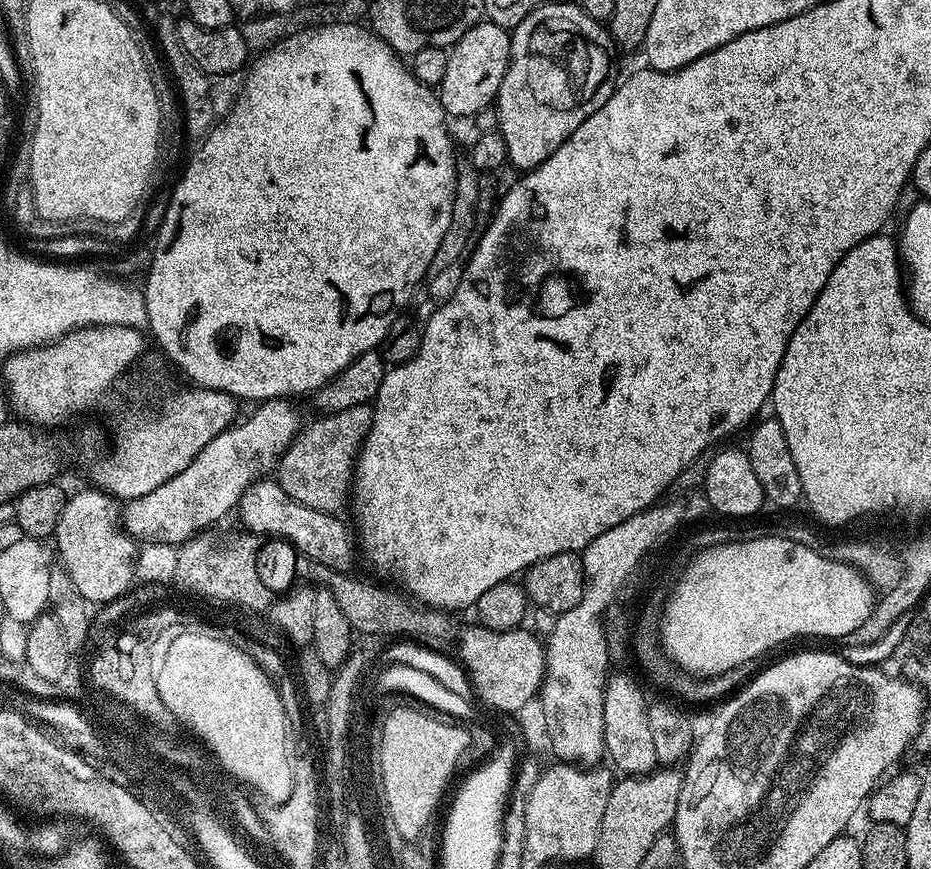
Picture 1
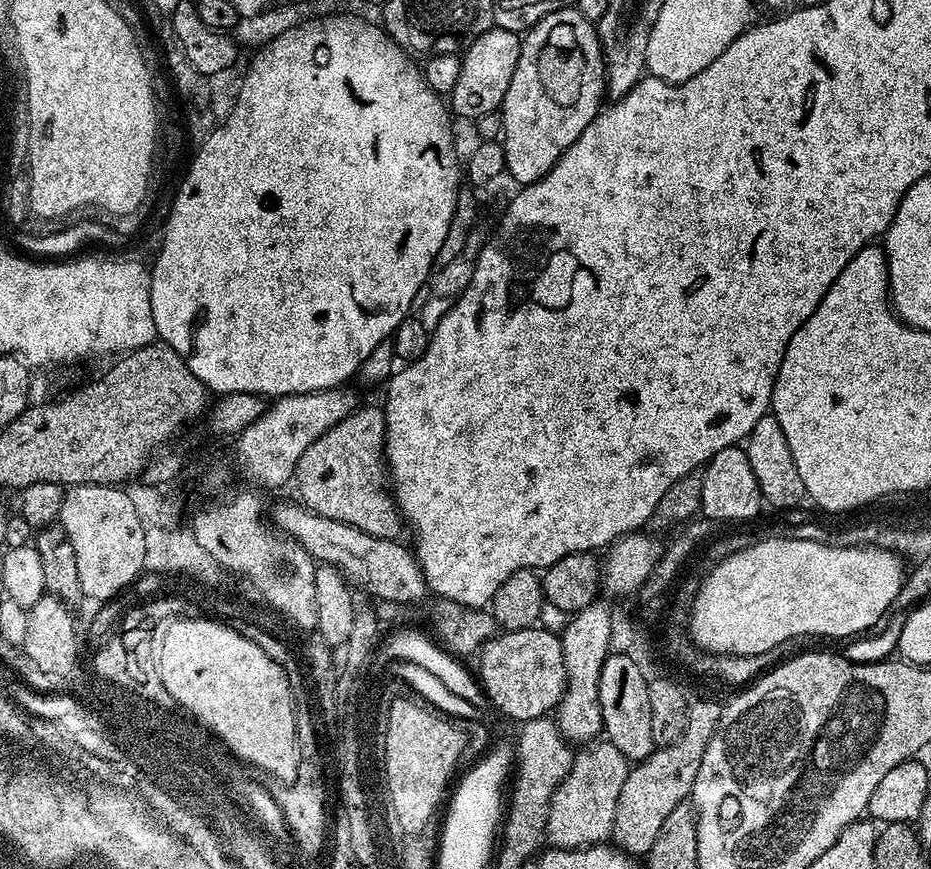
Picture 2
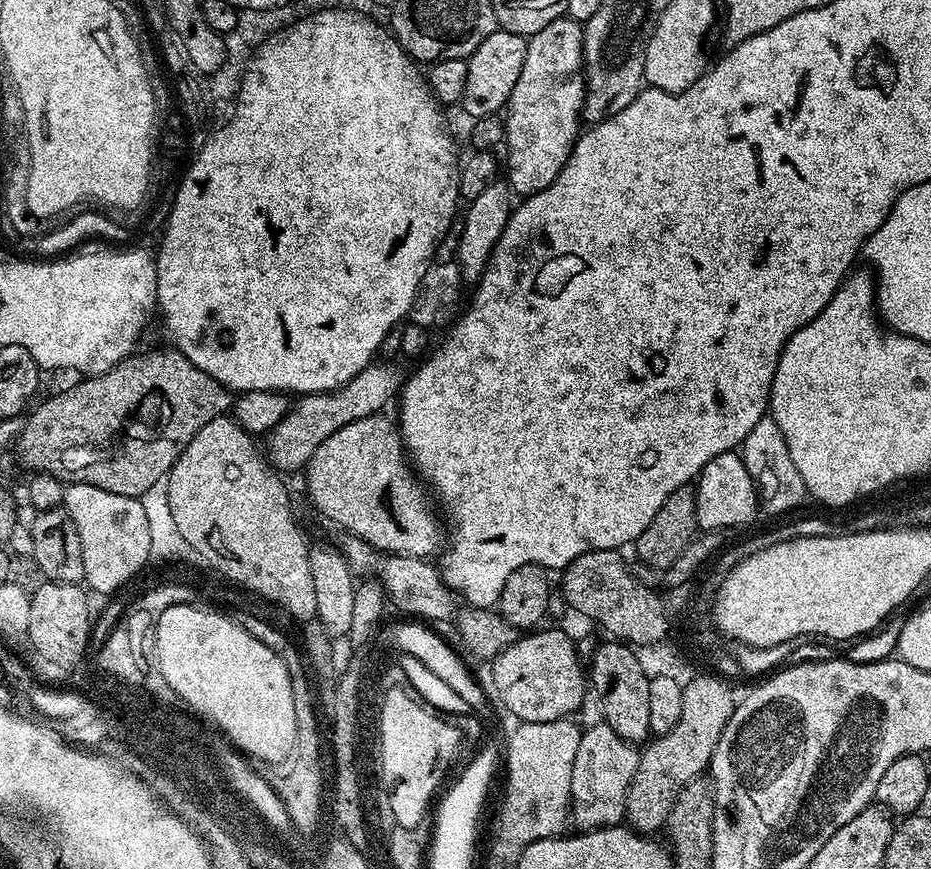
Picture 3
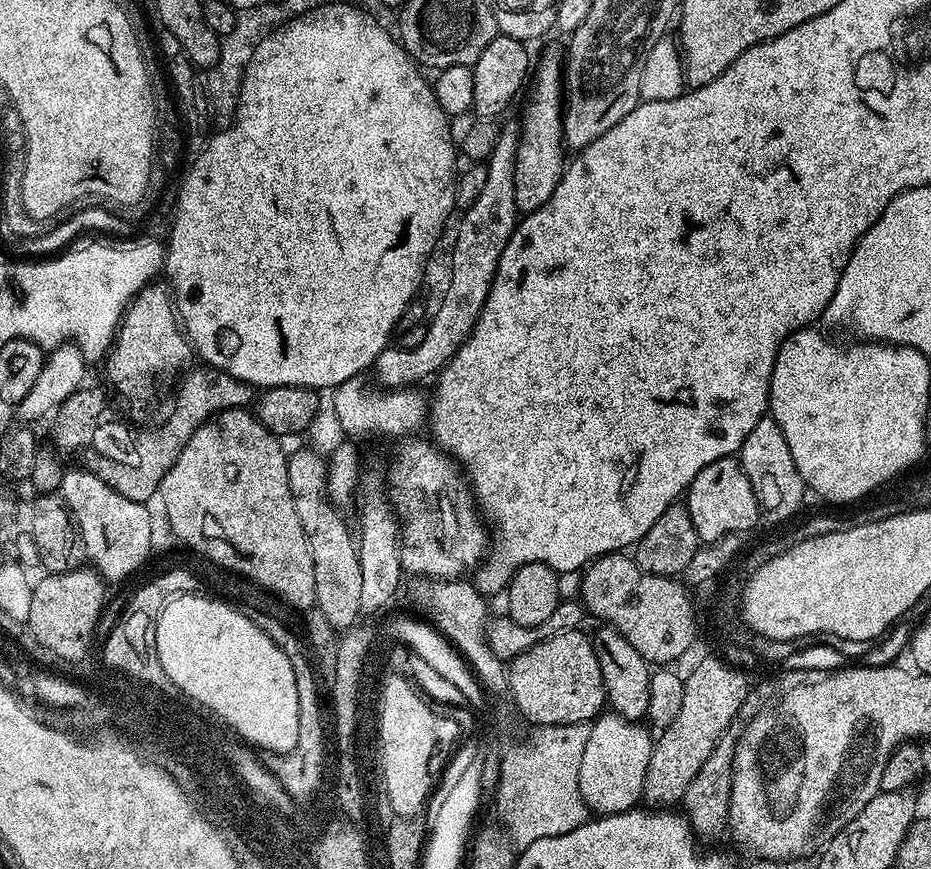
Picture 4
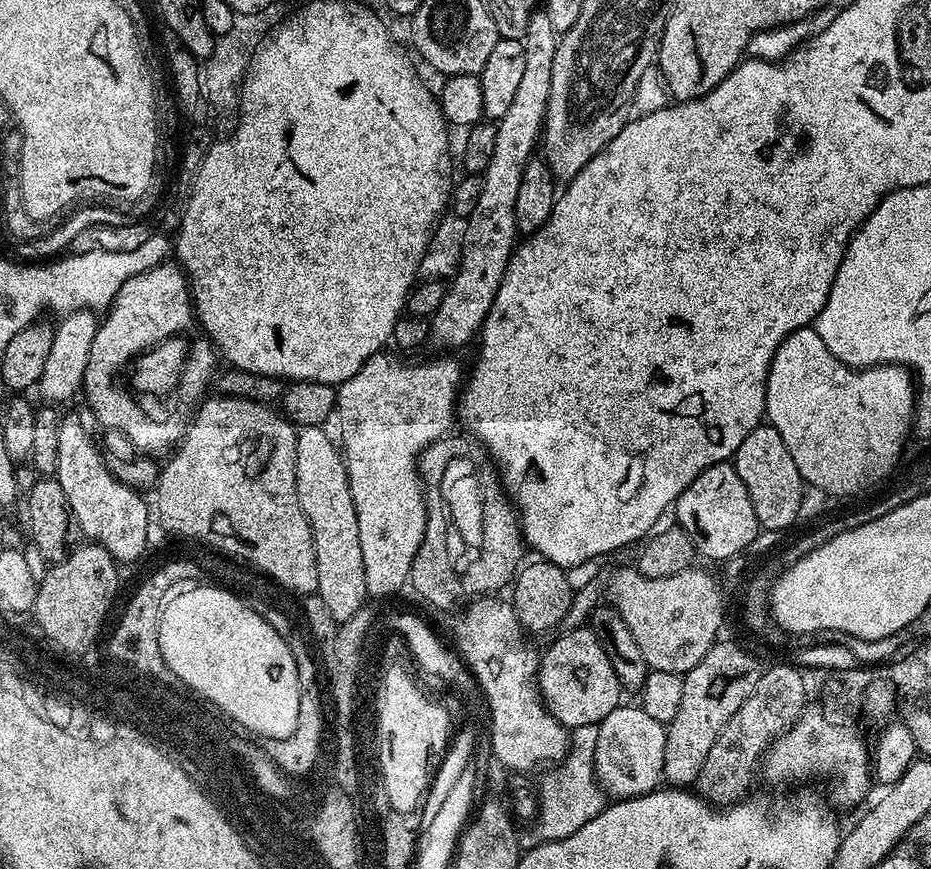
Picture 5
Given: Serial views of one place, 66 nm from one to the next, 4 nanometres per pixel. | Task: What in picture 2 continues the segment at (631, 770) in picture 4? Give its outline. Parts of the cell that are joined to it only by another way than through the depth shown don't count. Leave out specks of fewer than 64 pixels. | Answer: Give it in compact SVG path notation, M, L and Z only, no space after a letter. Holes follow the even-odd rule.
M588 742L581 752L572 757L572 765L564 781L554 790L551 802L548 803L548 816L544 820L543 835L553 848L589 848L591 844L605 843L611 837L614 810L618 804L618 790L626 782L630 762L625 759L618 748L607 742Z

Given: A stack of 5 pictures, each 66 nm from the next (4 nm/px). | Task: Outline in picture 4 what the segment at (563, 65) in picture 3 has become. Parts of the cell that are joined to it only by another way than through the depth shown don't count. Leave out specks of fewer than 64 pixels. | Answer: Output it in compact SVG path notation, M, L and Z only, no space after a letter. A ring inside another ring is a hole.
M542 57L540 65L537 68L535 65L530 88L531 84L532 97L529 98L528 105L524 108L524 124L519 125L520 145L516 151L516 169L514 170L514 198L517 209L524 214L538 210L538 206L550 202L550 194L554 194L554 190L558 190L558 182L564 177L566 145L564 143L564 82L561 57Z

